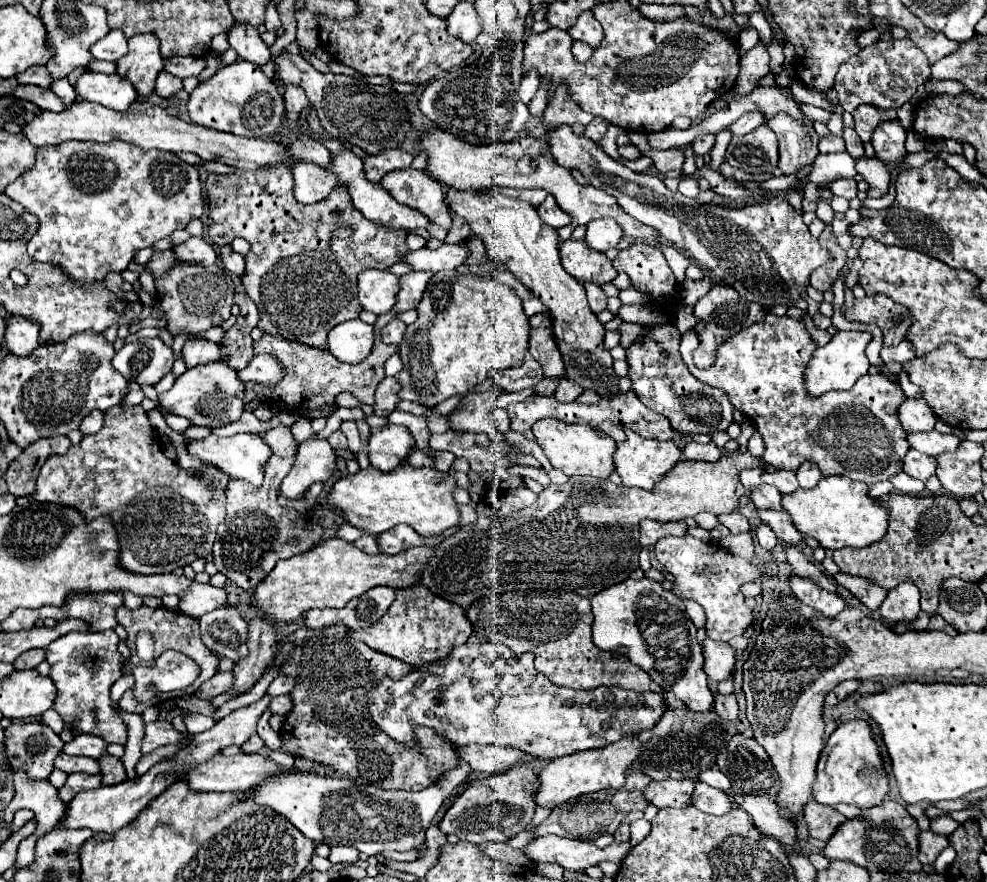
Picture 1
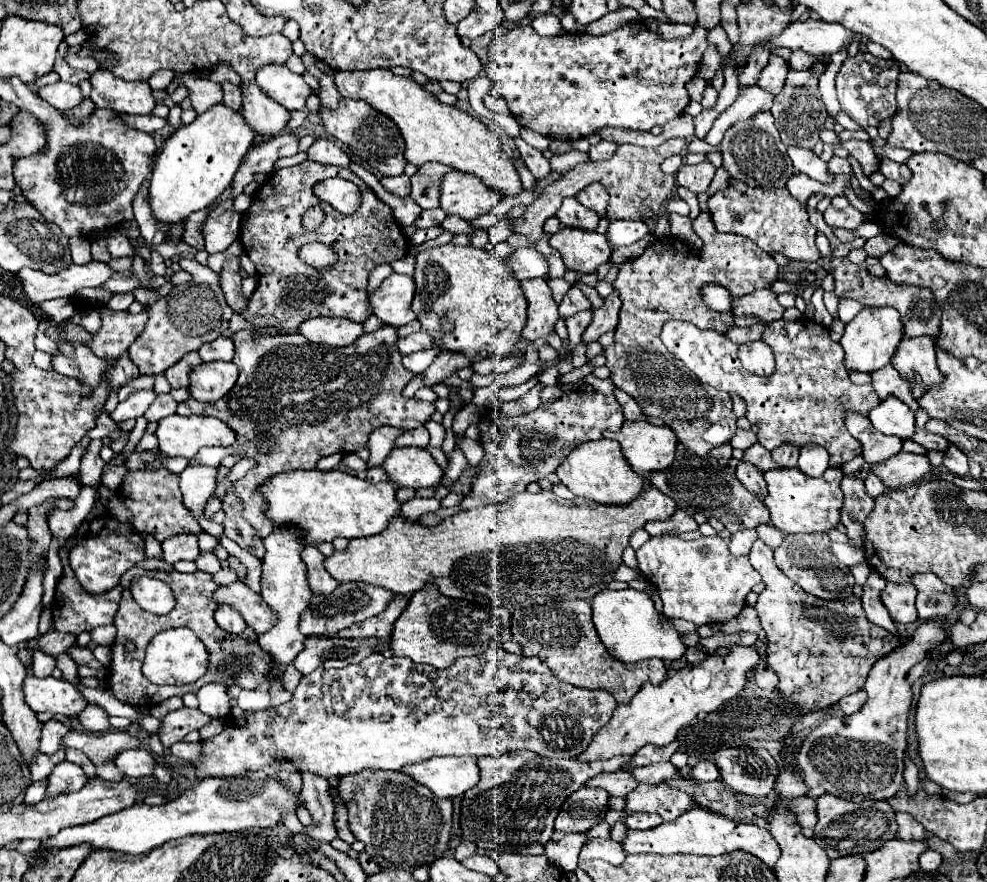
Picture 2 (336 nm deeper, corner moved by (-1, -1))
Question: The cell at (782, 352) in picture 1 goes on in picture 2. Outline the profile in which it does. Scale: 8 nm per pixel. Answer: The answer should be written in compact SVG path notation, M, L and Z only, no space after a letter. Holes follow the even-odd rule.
M777 319L777 321L767 323L765 331L763 331L763 341L771 347L771 351L775 355L775 363L777 363L777 367L771 375L755 375L755 373L745 371L741 367L741 361L737 359L735 343L731 343L725 335L721 335L717 331L703 331L685 321L667 321L661 331L661 341L677 359L681 359L685 363L687 369L691 369L699 377L699 381L703 381L719 391L735 393L745 401L745 407L747 407L745 417L749 419L751 425L759 427L757 439L767 451L773 451L775 447L781 447L785 443L795 445L795 447L805 447L811 443L821 445L827 449L829 465L833 469L839 469L843 463L847 463L863 453L863 449L861 449L863 445L847 433L843 417L849 411L869 417L869 411L873 407L877 407L881 403L881 399L877 397L873 385L855 385L849 379L847 371L843 369L843 351L839 351L839 343L831 341L827 327L823 327L815 321Z

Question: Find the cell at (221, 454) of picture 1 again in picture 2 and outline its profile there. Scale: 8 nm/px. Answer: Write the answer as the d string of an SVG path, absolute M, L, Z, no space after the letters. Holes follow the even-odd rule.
M177 413L161 419L155 435L161 453L187 459L193 459L201 447L229 447L237 439L235 431L215 417L181 417Z

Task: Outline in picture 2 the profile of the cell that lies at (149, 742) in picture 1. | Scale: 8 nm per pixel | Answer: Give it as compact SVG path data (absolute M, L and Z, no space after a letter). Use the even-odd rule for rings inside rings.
M69 731L63 739L63 747L75 747L81 749L97 767L97 775L103 779L119 781L125 779L125 775L117 769L115 759L119 753L127 749L139 749L141 741L127 731L109 731L109 733L77 733Z

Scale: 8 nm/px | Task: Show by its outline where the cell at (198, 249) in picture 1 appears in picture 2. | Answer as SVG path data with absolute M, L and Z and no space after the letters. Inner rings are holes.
M89 261L87 265L71 263L57 275L45 275L39 269L23 267L15 277L15 285L23 287L23 295L31 303L41 303L45 299L71 299L83 287L103 285L113 273L117 271L103 261Z

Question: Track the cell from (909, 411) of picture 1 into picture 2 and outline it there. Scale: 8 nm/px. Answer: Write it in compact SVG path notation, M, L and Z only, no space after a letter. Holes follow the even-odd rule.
M885 365L883 369L873 373L873 387L881 399L887 399L889 395L893 395L893 397L899 397L901 401L905 401L913 411L919 409L917 399L911 393L909 381L905 377L901 377L891 365Z

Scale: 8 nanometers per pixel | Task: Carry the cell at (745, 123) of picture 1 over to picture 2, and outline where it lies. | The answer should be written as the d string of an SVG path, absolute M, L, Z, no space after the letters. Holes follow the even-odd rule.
M771 55L769 57L769 63L763 67L763 71L759 73L759 79L757 79L757 87L765 89L767 93L771 95L779 95L785 87L785 79L787 79L787 63L785 59L777 57L777 55Z

